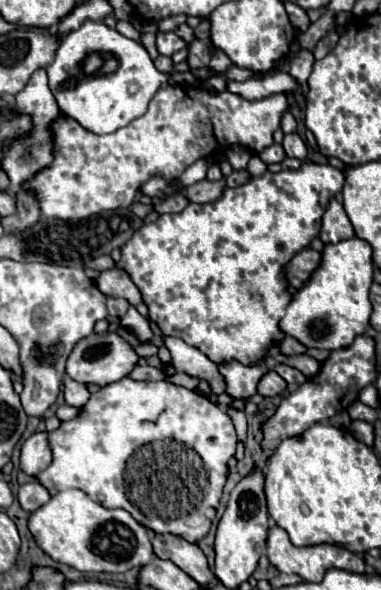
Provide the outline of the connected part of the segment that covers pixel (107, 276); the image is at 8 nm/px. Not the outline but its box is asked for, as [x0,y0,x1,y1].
[96,269,142,305]

